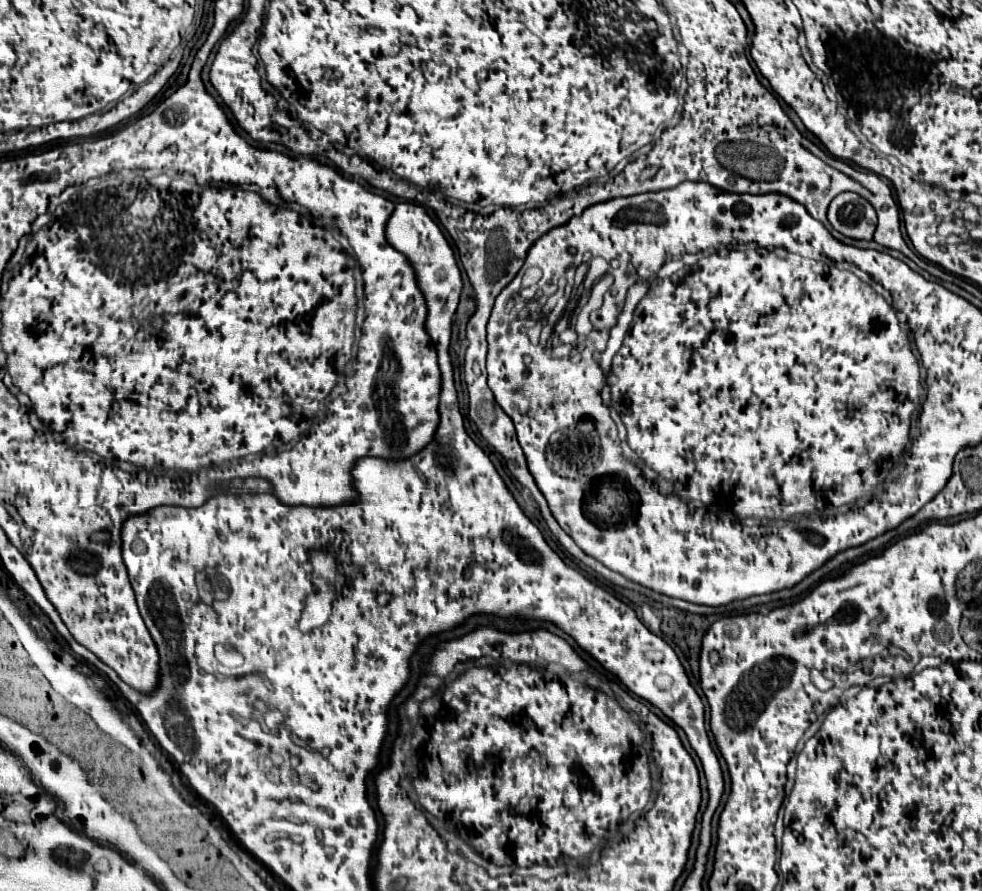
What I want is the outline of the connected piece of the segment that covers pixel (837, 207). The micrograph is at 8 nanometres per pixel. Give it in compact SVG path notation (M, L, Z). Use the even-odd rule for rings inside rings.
M839 193L829 205L829 223L851 239L871 241L877 229L875 207L857 193Z

